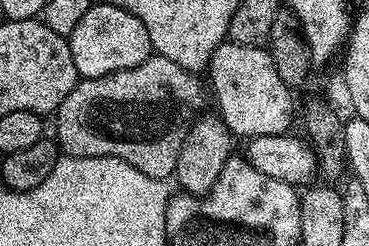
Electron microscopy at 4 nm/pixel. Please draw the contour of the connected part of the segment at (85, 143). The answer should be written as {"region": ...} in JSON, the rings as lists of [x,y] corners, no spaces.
{"region":[[[154,53],[135,68],[98,78],[81,78],[55,111],[55,141],[62,155],[70,158],[118,158],[152,178],[168,179],[177,169],[177,153],[186,132],[195,121],[193,106],[207,102],[207,90],[196,73],[184,70],[175,60]]]}

